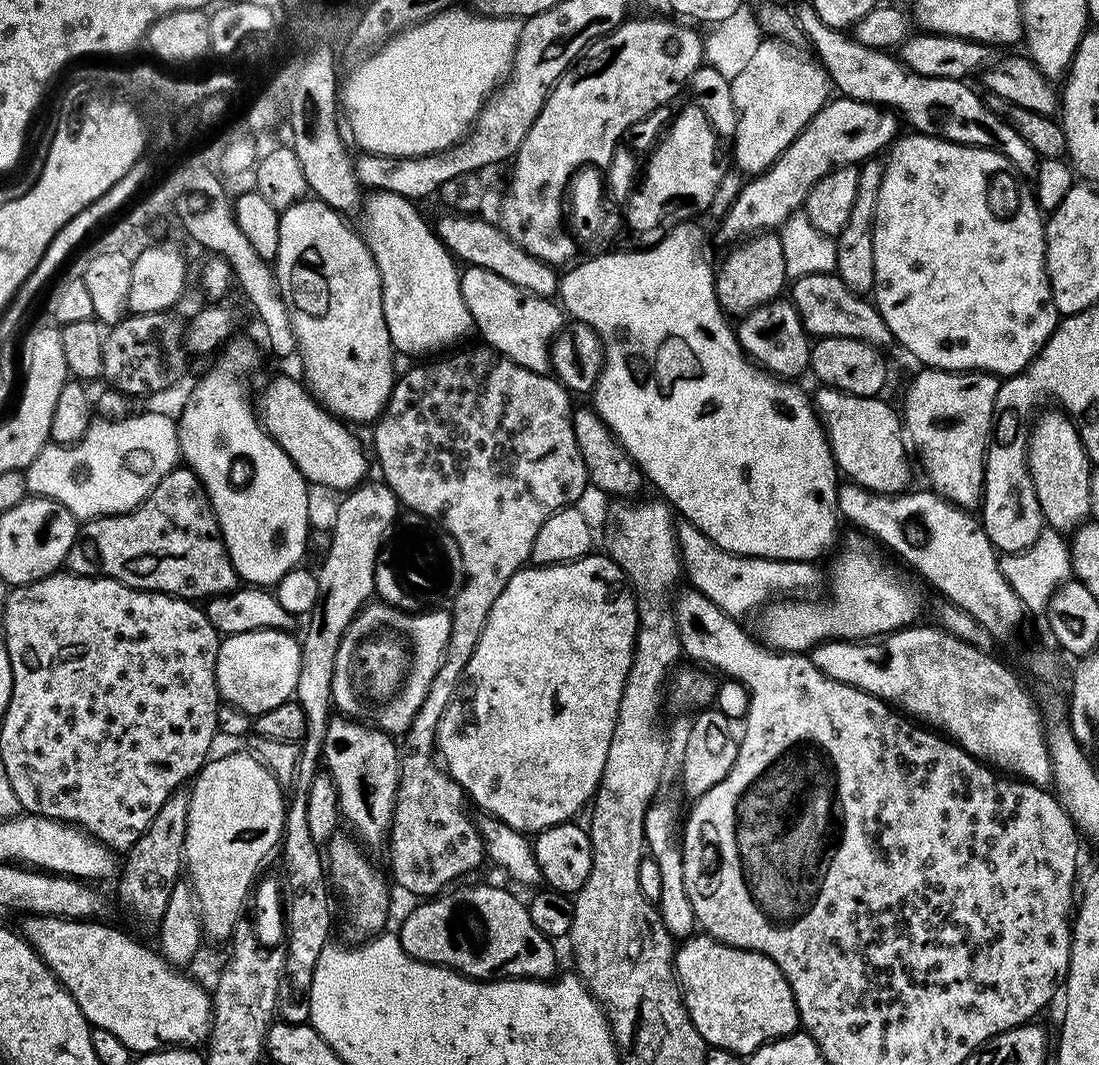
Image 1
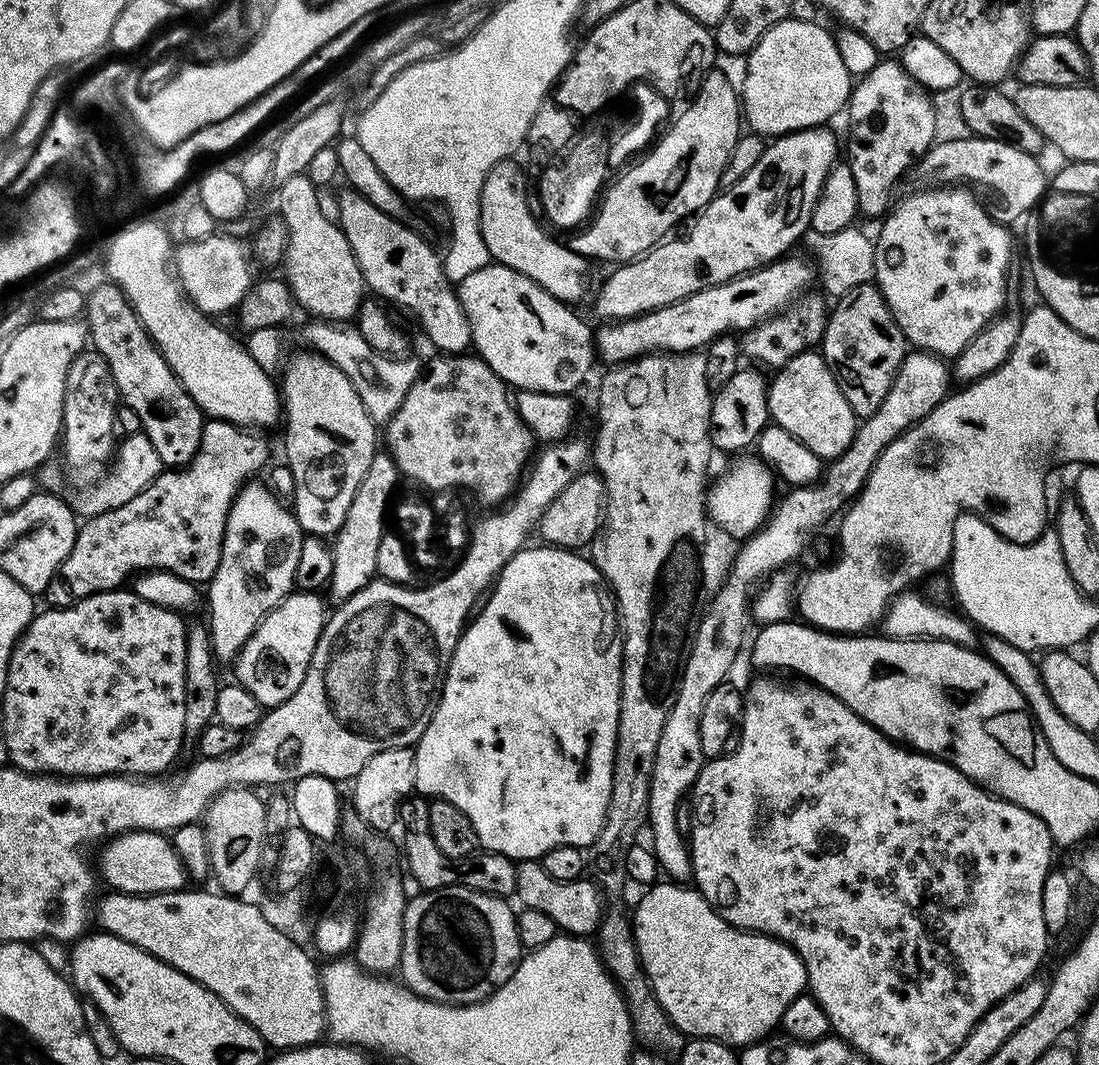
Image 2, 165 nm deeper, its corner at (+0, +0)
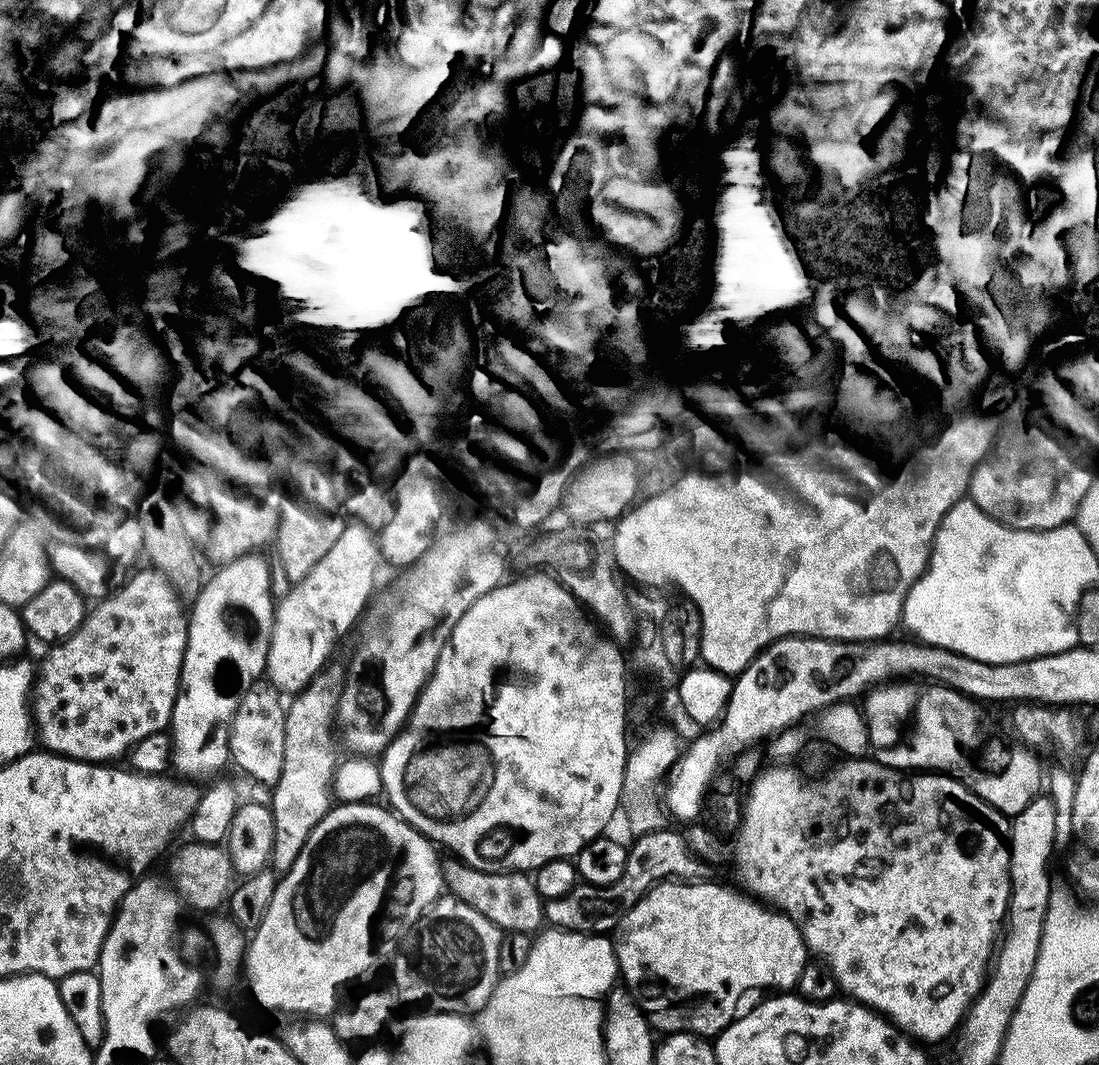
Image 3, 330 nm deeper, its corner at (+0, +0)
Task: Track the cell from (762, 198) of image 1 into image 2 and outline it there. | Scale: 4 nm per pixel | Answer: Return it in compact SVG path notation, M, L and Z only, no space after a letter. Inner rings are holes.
M817 126L773 139L734 187L721 191L707 207L700 210L688 236L678 240L667 239L639 259L615 267L594 302L599 319L612 322L627 320L656 308L664 308L700 289L712 288L747 275L789 253L786 251L798 244L811 227L813 208L821 188L832 165L838 160L836 136L828 130L827 127Z

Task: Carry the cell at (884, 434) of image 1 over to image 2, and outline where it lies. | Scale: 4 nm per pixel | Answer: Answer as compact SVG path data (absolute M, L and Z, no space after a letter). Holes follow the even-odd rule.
M811 350L790 358L771 377L768 385L768 415L771 423L790 430L802 446L814 450L821 461L837 460L850 446L858 427L856 412L846 402L834 374L824 369L825 362L819 351Z

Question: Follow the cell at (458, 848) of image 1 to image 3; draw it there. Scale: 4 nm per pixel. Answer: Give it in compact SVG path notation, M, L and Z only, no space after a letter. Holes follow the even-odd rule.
M463 862L456 864L445 863L444 883L447 891L457 900L466 902L466 906L474 906L482 918L490 918L494 926L498 926L501 933L527 932L536 934L541 931L544 919L544 901L541 900L536 881L531 875L523 872L483 872L480 866L473 866Z

